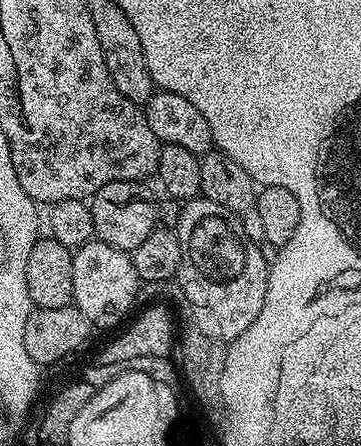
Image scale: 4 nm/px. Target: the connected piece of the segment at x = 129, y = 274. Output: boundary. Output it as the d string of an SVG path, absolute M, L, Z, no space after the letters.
M93 239L74 250L72 262L74 263L72 299L89 323L93 326L116 325L124 316L127 318L133 312L132 304L135 303L136 297L138 298L142 282L129 254Z

